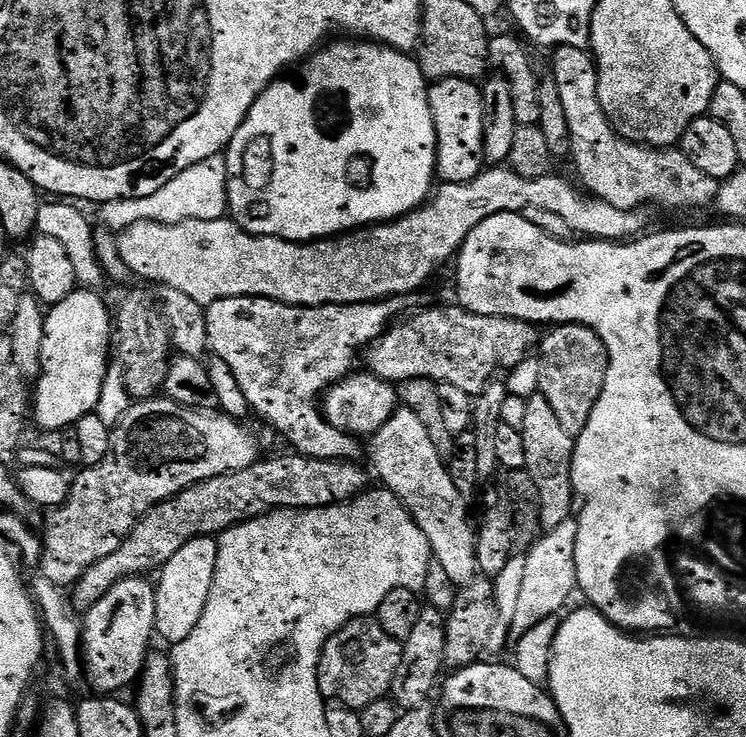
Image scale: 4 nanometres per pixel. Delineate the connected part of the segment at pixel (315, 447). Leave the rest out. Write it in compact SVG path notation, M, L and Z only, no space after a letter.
M257 296L222 298L206 308L208 348L233 370L249 409L253 413L257 412L274 431L281 432L296 447L293 449L299 455L323 460L355 461L359 457L356 455L360 452L361 441L349 432L330 426L324 419L318 401L333 384L343 380L357 367L356 355L359 352L361 355L362 350L367 349L373 340L388 331L397 319L395 316L403 310L404 303L405 297L394 296L368 300L365 304L323 304L313 308L299 308Z

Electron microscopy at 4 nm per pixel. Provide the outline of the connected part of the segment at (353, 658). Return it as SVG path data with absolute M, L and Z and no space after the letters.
M358 616L343 624L326 642L320 655L320 665L316 667L320 692L328 702L357 710L368 707L393 691L403 653L403 643L390 635L379 619Z

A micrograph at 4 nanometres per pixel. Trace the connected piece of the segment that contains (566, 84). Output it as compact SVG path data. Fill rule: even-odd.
M560 68L556 80L560 83L560 101L566 114L567 135L572 142L579 183L589 193L620 210L640 210L645 207L643 204L656 203L664 208L704 208L715 201L720 184L700 170L683 150L638 144L616 131L596 97L595 79L580 80L578 73Z

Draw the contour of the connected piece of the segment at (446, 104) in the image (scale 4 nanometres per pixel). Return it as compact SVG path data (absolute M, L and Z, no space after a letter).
M450 76L435 81L429 87L428 100L431 102L432 117L436 123L436 162L439 175L444 175L445 181L456 182L461 177L468 178L479 173L482 160L478 153L484 147L486 123L486 97L481 85L471 80L463 80L460 76Z

